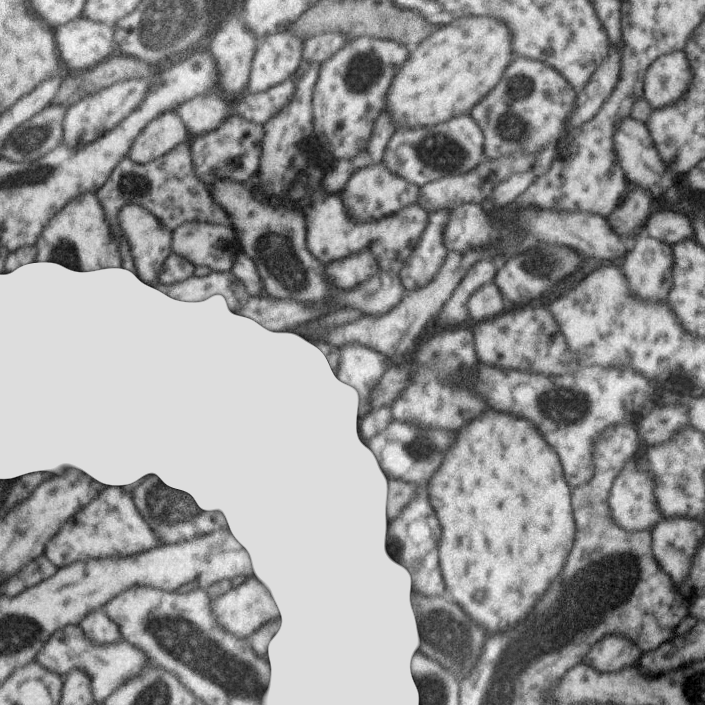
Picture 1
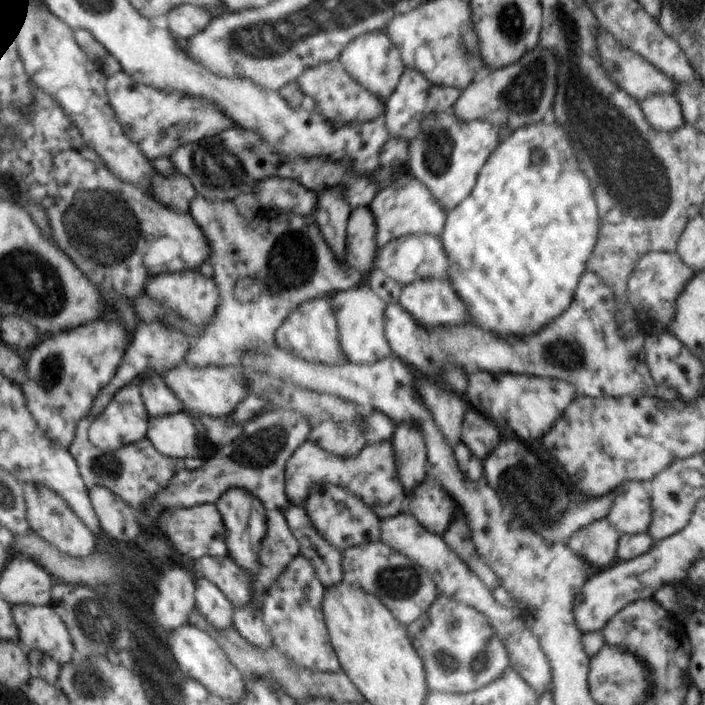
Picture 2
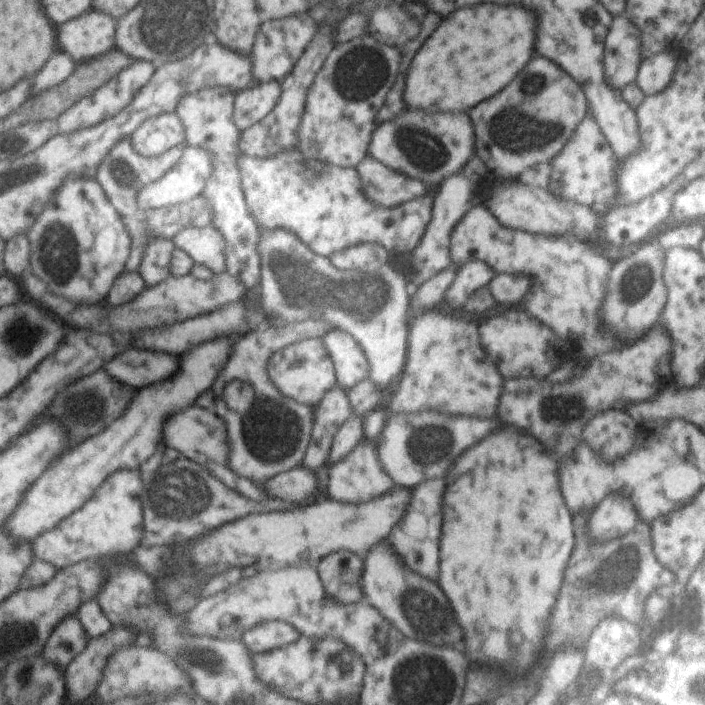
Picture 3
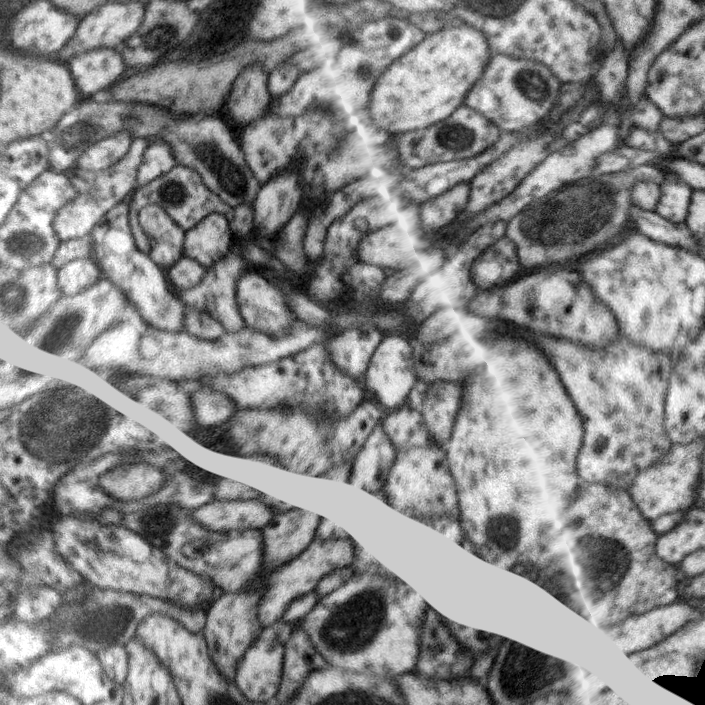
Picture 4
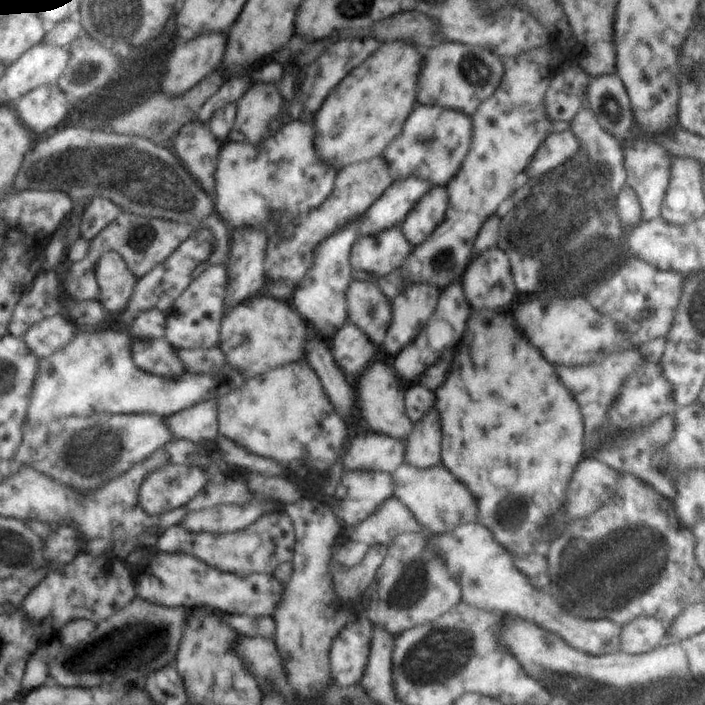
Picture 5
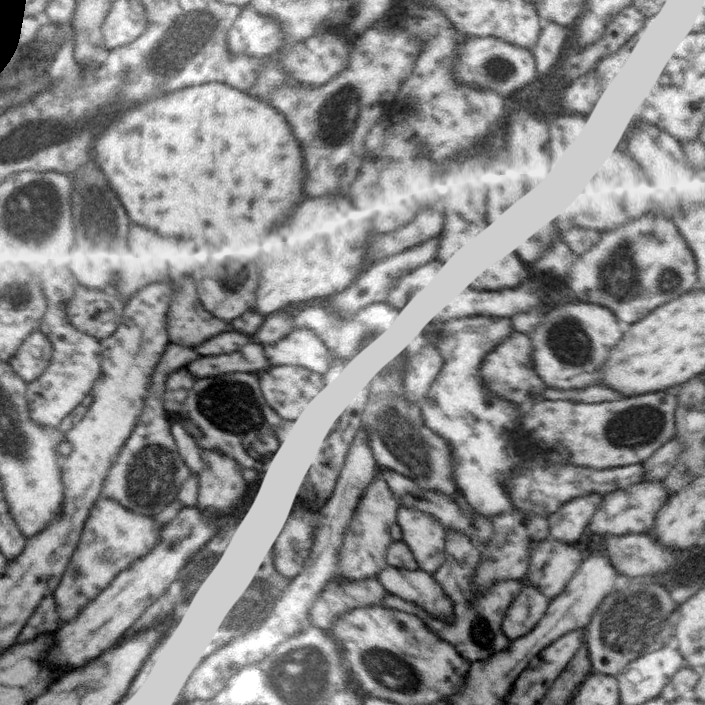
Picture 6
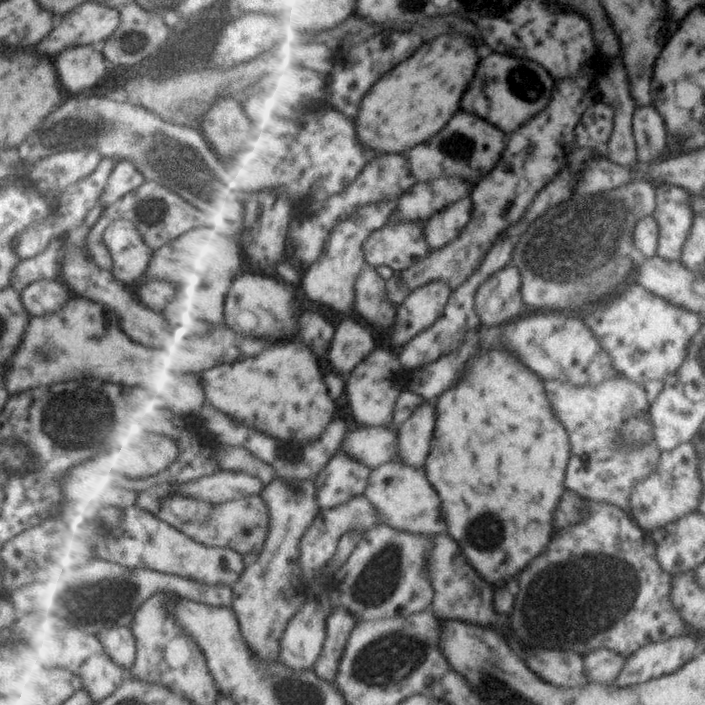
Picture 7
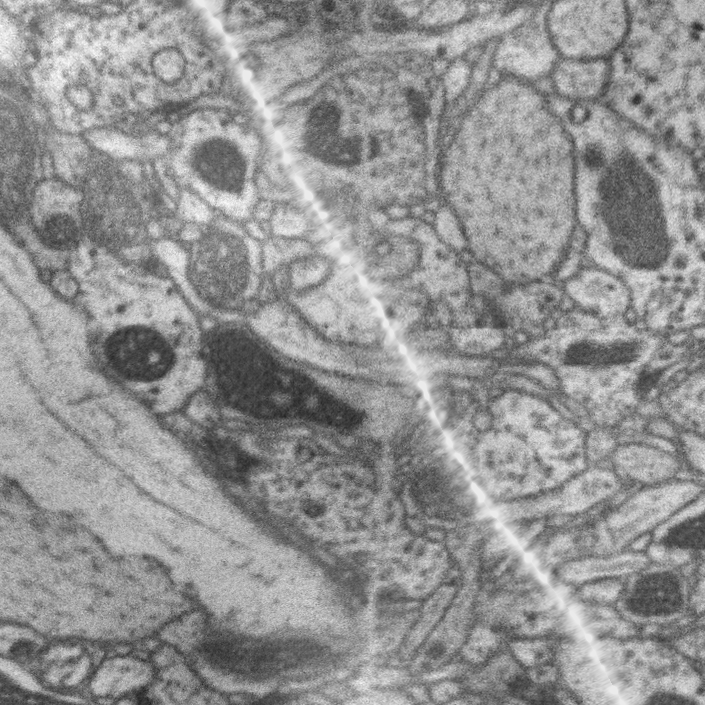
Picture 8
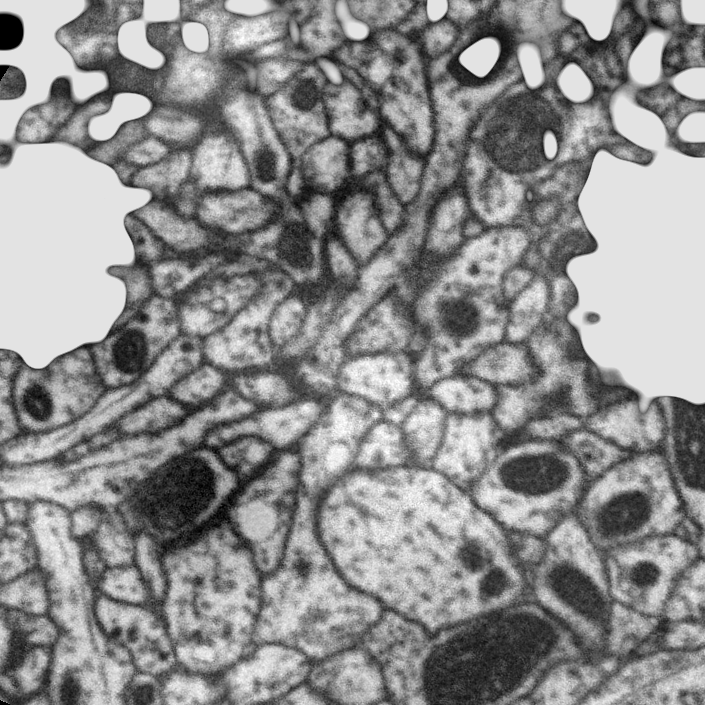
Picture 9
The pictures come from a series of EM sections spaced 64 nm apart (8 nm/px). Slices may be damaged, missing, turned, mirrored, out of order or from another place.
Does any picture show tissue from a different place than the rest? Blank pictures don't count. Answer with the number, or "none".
8

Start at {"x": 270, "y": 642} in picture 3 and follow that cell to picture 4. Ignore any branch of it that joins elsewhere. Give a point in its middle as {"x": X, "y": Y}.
{"x": 257, "y": 678}

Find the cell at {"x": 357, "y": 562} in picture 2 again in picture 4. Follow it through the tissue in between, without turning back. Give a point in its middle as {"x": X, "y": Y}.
{"x": 466, "y": 134}

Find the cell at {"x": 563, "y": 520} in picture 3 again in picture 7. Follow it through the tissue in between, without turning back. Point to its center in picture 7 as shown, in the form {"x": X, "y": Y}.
{"x": 499, "y": 458}

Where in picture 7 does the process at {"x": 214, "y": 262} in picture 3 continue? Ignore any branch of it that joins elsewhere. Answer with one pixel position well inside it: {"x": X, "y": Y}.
{"x": 180, "y": 263}

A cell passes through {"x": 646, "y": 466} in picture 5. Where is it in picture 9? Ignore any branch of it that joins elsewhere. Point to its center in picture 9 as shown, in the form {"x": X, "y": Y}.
{"x": 306, "y": 606}

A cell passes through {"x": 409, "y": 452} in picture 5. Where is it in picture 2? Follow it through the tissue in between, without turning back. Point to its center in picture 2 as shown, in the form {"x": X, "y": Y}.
{"x": 430, "y": 300}

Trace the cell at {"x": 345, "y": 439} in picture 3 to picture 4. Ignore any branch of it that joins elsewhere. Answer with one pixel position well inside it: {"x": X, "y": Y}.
{"x": 371, "y": 466}

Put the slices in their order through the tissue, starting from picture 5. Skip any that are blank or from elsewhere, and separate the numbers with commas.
5, 7, 4, 9, 2, 1, 6, 3

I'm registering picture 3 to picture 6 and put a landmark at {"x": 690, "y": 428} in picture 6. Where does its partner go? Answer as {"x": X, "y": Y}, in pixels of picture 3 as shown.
{"x": 373, "y": 22}

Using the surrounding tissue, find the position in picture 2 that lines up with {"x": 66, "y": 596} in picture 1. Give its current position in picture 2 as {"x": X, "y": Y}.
{"x": 136, "y": 43}

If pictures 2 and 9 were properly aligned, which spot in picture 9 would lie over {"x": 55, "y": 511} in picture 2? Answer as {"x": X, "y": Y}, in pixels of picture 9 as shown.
{"x": 267, "y": 25}

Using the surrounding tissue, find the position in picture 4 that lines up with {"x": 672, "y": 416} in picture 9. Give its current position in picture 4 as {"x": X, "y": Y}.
{"x": 234, "y": 695}

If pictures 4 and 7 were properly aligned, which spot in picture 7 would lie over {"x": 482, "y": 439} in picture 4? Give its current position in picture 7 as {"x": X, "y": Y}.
{"x": 461, "y": 451}

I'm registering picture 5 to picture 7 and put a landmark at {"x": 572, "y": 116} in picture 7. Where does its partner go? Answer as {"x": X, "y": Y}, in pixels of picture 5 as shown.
{"x": 532, "y": 93}

